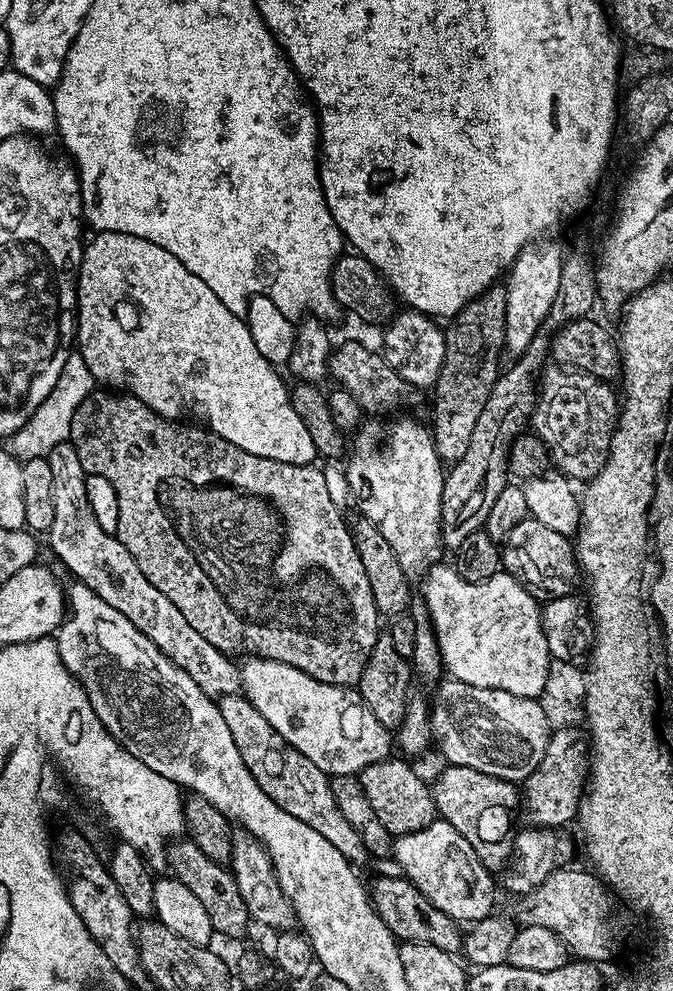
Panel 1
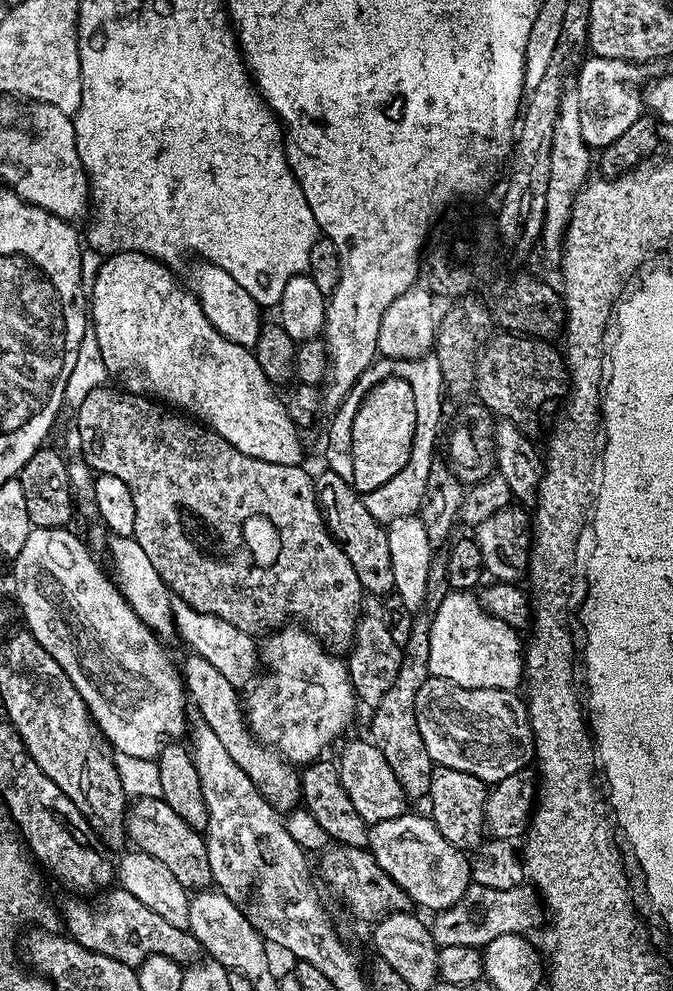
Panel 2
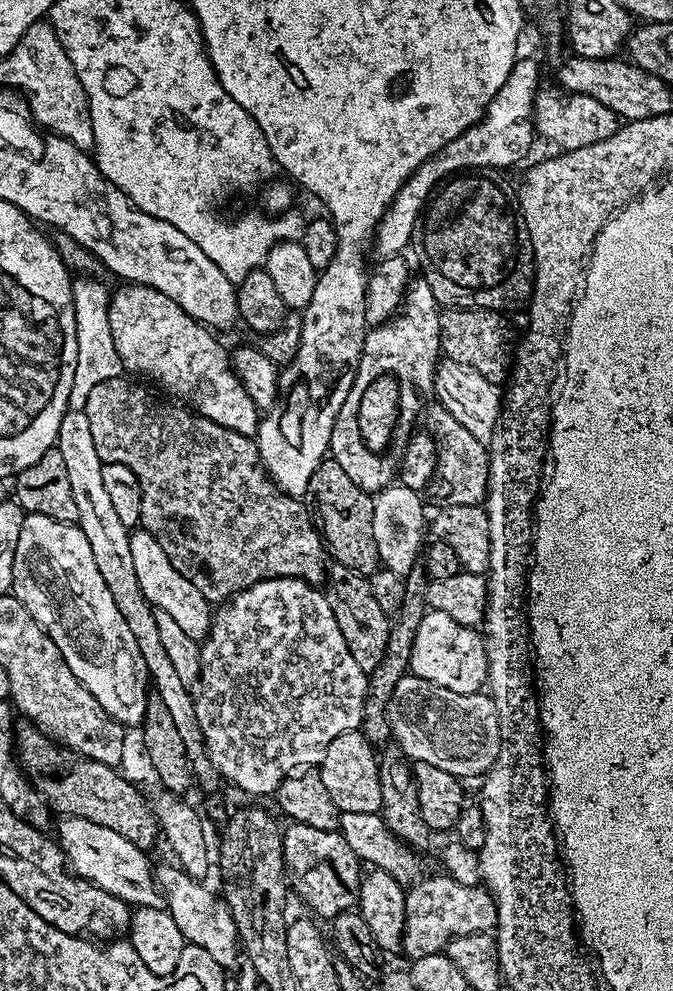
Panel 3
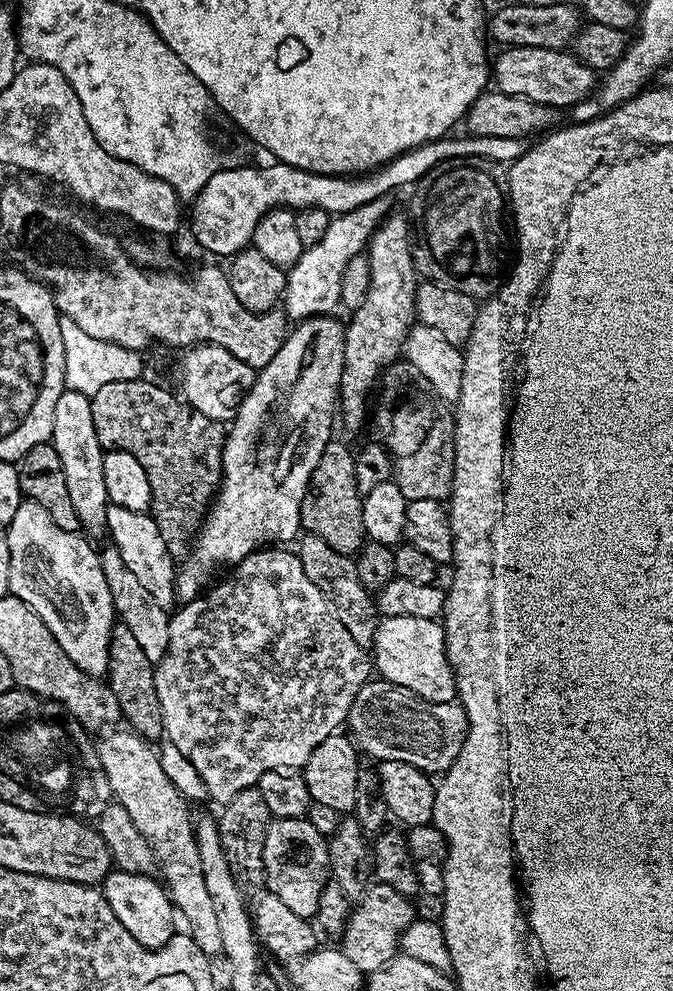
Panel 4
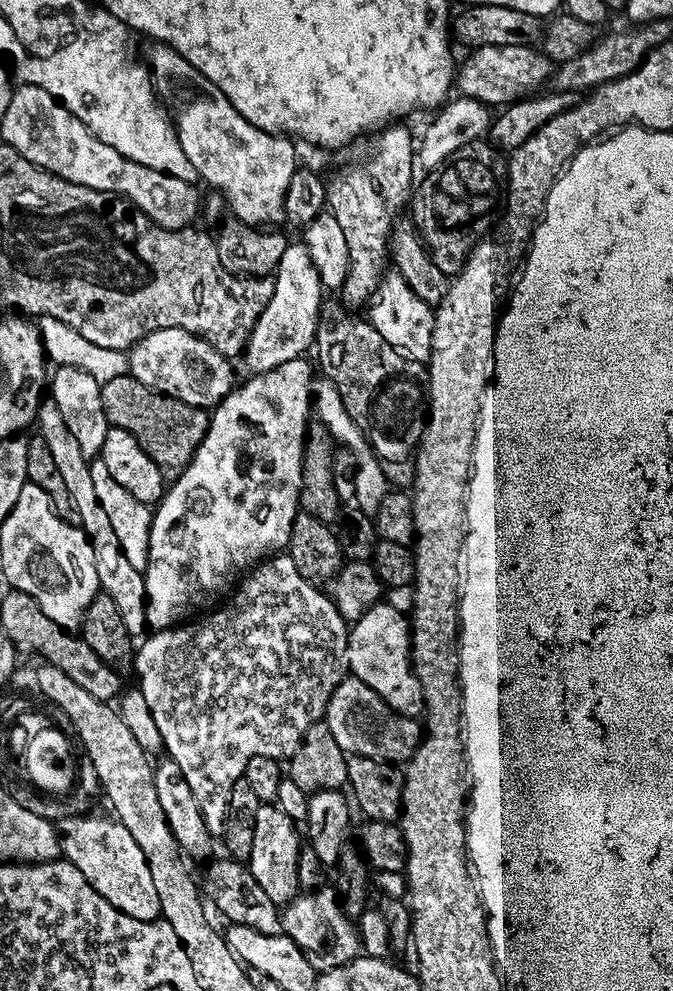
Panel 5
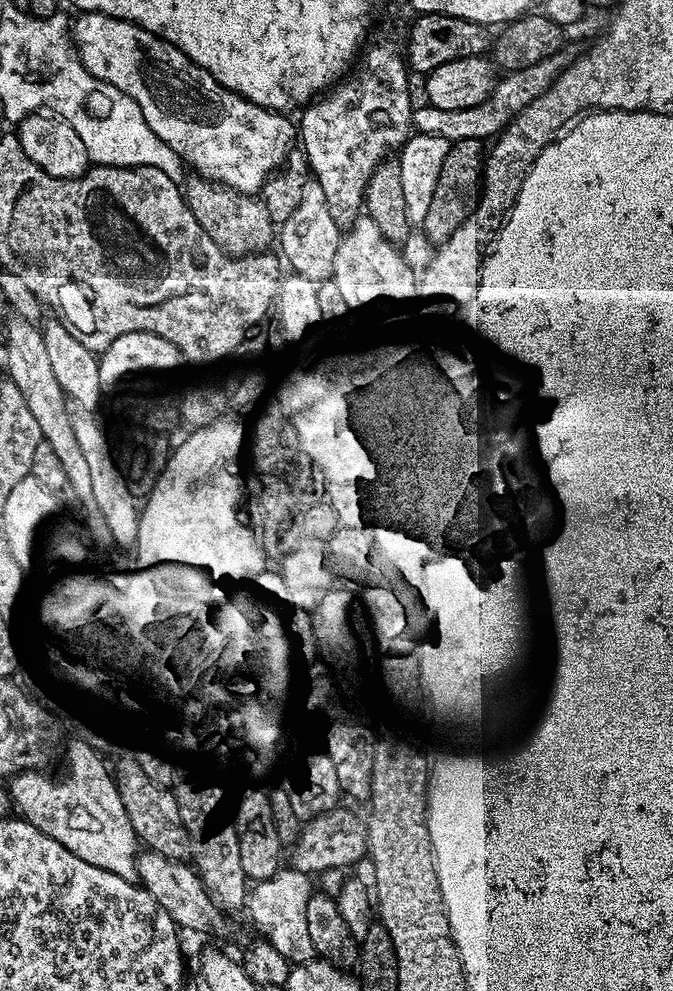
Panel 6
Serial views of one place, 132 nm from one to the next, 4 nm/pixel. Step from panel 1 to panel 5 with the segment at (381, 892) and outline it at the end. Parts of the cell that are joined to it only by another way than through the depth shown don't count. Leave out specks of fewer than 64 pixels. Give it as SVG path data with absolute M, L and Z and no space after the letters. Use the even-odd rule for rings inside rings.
M261 803L254 825L253 846L246 863L258 886L266 890L266 898L273 900L277 906L287 905L300 888L298 862L302 836L296 833L296 828L297 821L288 817L275 803Z

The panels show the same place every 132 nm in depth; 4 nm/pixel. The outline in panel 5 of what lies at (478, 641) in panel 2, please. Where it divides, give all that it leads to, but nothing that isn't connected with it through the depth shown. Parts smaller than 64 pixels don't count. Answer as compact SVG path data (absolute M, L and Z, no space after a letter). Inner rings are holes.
M379 602L368 608L358 621L348 628L348 643L346 668L351 675L361 679L366 686L374 690L383 698L394 711L402 716L419 717L424 707L424 694L420 689L416 673L410 670L412 659L412 637L410 635L410 623L407 615L399 612L392 604Z

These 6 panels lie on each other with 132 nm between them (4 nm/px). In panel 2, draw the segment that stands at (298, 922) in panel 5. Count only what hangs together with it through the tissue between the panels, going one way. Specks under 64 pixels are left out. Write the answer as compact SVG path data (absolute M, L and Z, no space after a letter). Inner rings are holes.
M473 883L462 896L461 900L437 913L430 926L432 938L437 947L470 946L483 948L492 940L503 934L528 934L546 916L542 907L541 897L535 887L521 886L510 890L498 890Z

